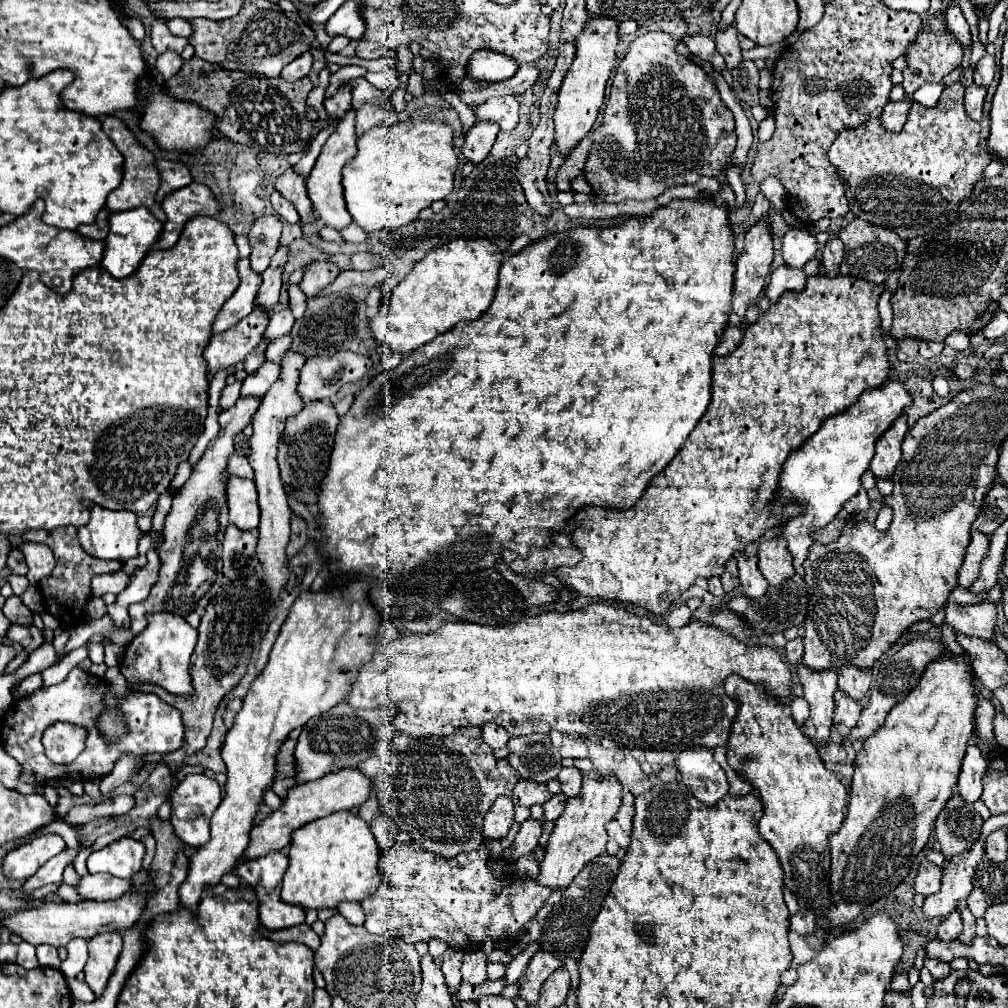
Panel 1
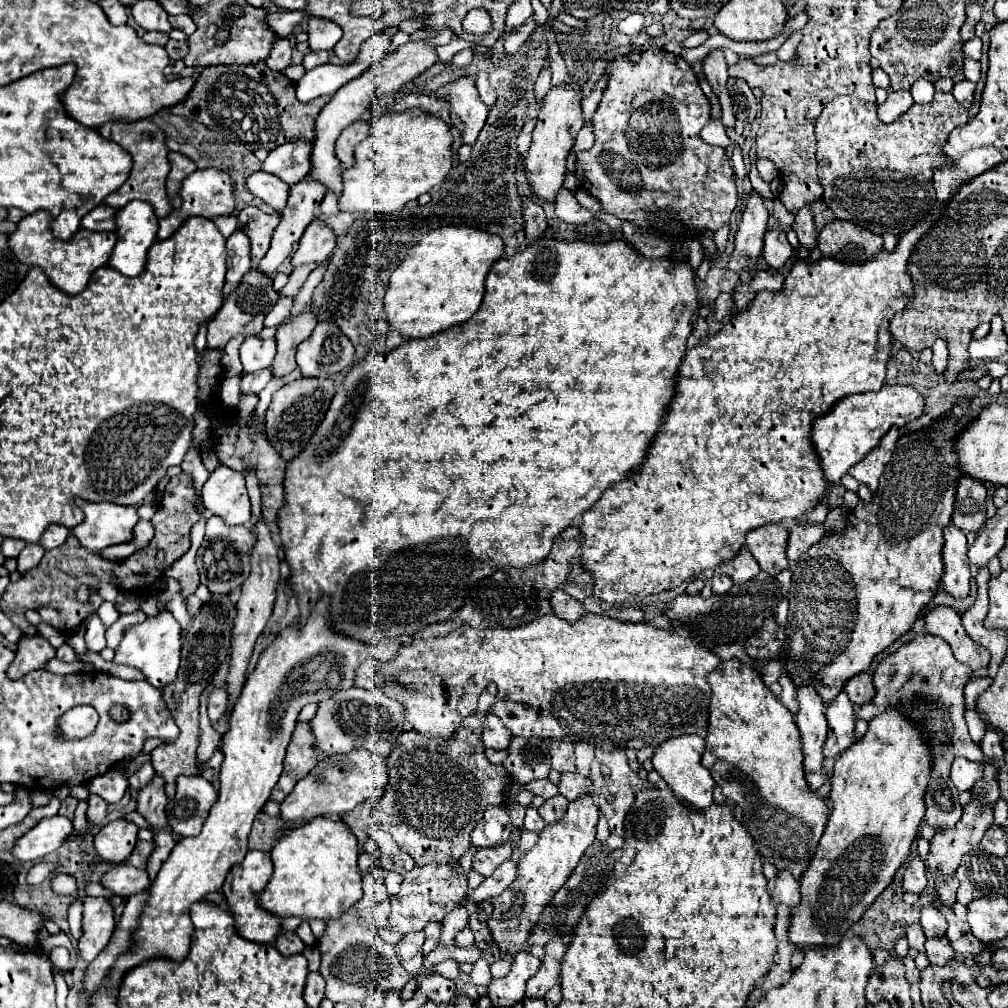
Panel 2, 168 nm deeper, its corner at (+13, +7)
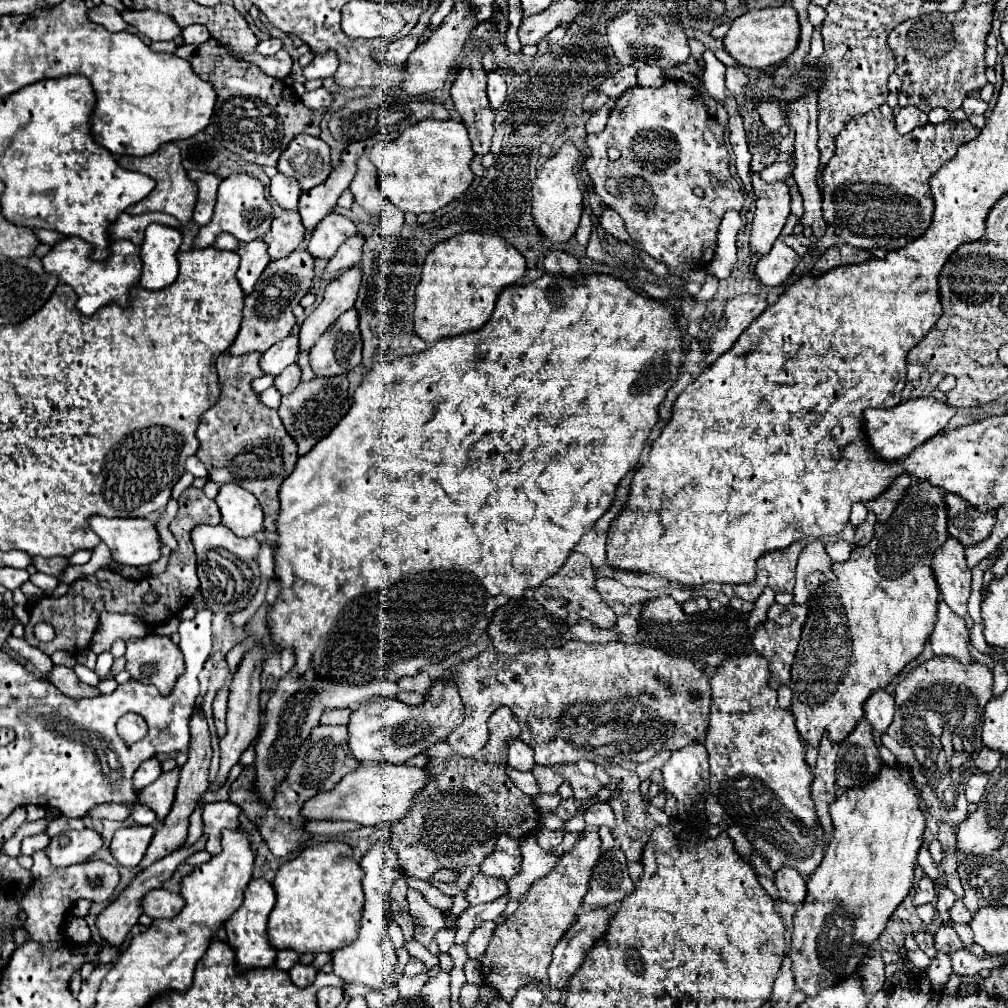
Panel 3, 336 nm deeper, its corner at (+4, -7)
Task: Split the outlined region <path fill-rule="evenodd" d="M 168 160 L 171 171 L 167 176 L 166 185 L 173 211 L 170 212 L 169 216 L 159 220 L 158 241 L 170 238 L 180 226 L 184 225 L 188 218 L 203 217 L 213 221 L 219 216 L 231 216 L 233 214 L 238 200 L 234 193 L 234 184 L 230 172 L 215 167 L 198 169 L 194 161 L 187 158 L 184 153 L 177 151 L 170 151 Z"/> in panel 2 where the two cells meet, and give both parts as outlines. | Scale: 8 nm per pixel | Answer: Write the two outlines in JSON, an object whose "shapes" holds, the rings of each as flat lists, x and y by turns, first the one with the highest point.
{"shapes":[[[170,151,168,153,168,160,171,166,171,171,166,180,168,197,173,205,173,209,179,209,182,205,180,190,183,187,183,182,189,175,198,170,198,167,184,153,177,151]],[[215,167,198,169,189,175,183,182,180,197,182,197,181,207,179,209,173,209,169,216,159,220,158,241,170,238,180,226,184,225,188,218,203,217,206,220,213,221,214,218,219,216,231,216,238,203,230,172]]]}

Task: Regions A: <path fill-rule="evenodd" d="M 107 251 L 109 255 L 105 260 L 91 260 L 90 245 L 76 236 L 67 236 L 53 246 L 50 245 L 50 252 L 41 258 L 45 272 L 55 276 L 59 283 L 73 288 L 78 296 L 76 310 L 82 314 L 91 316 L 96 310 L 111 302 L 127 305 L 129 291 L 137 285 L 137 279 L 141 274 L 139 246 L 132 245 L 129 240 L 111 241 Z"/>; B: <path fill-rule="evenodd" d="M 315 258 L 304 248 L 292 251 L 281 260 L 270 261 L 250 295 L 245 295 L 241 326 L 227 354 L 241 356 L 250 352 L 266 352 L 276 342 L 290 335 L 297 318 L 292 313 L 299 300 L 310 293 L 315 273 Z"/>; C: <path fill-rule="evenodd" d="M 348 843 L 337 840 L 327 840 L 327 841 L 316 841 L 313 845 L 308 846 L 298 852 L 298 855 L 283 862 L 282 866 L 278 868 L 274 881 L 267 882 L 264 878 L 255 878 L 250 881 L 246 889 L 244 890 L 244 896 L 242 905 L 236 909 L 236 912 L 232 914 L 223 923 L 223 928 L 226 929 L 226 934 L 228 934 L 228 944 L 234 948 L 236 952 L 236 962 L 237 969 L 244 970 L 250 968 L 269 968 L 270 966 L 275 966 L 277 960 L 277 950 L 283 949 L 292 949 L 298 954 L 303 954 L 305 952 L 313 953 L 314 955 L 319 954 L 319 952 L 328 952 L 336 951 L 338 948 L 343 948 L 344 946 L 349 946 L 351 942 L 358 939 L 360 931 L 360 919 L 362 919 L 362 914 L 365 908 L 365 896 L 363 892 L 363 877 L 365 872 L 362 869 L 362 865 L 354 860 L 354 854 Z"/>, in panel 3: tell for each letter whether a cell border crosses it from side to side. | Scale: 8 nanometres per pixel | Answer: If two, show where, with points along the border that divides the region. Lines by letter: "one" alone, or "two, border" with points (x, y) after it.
A: one
B: one
C: two, border (271, 883), (275, 902), (267, 917), (266, 935), (268, 942), (276, 951)

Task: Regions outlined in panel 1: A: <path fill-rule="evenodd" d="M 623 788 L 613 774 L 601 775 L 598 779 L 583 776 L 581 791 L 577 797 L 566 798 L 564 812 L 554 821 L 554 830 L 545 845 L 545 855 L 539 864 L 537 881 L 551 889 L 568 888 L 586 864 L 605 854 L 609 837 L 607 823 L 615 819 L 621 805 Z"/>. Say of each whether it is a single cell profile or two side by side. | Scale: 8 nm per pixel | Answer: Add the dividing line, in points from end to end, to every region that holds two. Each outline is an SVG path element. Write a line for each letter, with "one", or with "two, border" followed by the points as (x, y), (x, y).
A: one

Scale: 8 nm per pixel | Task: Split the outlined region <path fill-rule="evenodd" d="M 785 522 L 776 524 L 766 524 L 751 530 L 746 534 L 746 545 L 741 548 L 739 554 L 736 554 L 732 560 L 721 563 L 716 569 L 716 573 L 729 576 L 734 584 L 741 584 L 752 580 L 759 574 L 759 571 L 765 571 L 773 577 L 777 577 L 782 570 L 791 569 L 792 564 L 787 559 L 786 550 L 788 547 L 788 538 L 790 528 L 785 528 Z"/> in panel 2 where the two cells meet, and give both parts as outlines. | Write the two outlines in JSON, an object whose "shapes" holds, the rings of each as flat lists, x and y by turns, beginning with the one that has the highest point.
{"shapes":[[[785,522,766,524,746,534,746,545,761,571,777,577,782,570,791,569,786,550,790,528]],[[744,545,732,560,721,563,715,569,716,573,729,576,731,581,737,585,752,580,759,574,759,571,761,568,747,549,747,545]]]}

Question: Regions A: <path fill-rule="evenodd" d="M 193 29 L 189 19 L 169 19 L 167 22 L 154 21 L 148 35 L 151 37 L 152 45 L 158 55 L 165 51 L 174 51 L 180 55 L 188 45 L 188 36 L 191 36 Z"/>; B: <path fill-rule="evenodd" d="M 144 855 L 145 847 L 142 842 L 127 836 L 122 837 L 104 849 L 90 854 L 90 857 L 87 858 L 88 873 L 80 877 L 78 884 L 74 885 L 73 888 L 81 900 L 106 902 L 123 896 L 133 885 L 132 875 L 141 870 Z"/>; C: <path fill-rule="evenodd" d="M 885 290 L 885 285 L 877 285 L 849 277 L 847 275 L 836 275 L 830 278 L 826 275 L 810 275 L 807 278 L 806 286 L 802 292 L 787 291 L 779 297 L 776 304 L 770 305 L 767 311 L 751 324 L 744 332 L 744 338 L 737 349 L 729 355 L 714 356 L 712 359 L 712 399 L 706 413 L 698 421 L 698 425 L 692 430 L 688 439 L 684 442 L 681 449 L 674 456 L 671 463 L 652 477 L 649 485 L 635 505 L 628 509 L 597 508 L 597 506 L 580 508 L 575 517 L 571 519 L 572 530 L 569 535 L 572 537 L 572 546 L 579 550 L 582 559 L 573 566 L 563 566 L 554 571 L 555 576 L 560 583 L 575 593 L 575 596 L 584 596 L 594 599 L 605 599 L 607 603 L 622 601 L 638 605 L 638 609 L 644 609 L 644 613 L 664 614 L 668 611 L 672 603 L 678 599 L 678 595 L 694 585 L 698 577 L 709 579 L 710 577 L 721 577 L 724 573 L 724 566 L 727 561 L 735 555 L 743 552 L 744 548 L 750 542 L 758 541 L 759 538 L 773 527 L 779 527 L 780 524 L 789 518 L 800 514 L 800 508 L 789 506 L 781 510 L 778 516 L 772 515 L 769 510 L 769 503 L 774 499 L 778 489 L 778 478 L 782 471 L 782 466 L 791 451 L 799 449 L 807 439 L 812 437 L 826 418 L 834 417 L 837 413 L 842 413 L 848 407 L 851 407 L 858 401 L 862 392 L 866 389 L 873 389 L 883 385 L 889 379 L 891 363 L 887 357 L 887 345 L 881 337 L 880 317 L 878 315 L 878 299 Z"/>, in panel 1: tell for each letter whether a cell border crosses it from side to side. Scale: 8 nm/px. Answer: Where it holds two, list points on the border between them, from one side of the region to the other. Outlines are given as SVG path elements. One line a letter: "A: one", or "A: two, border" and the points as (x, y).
A: two, border (166, 22), (165, 25), (173, 34), (186, 38)
B: two, border (88, 872), (106, 873), (130, 880)
C: one

